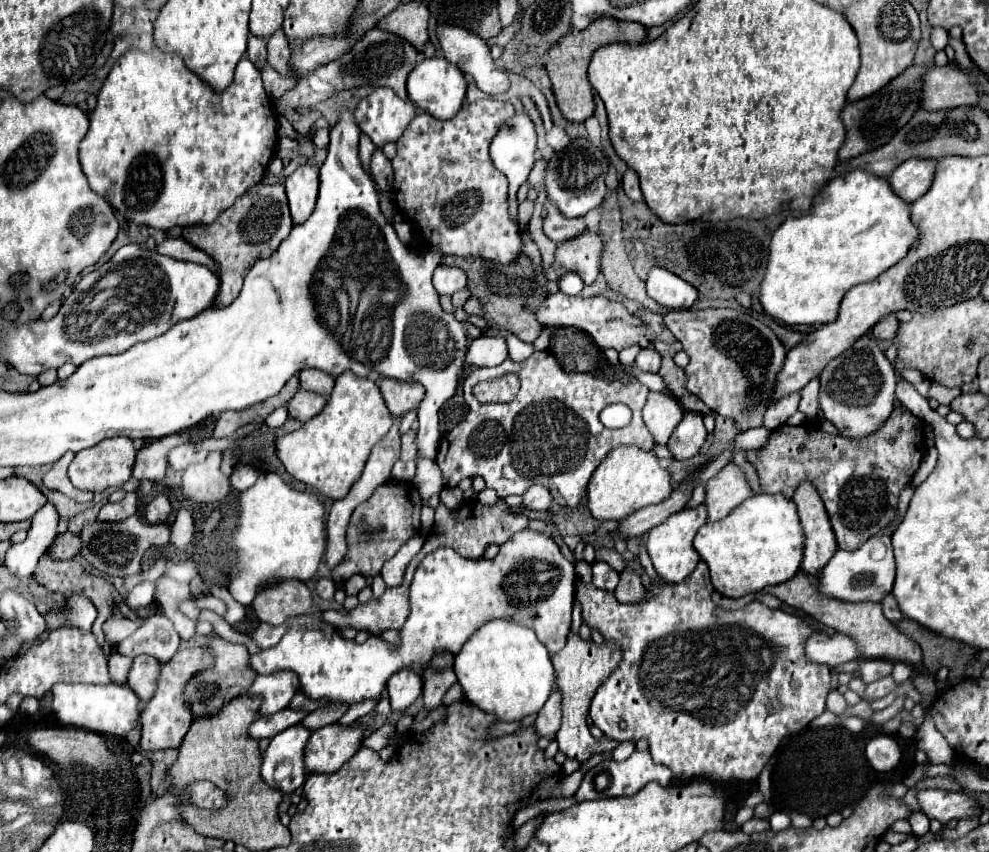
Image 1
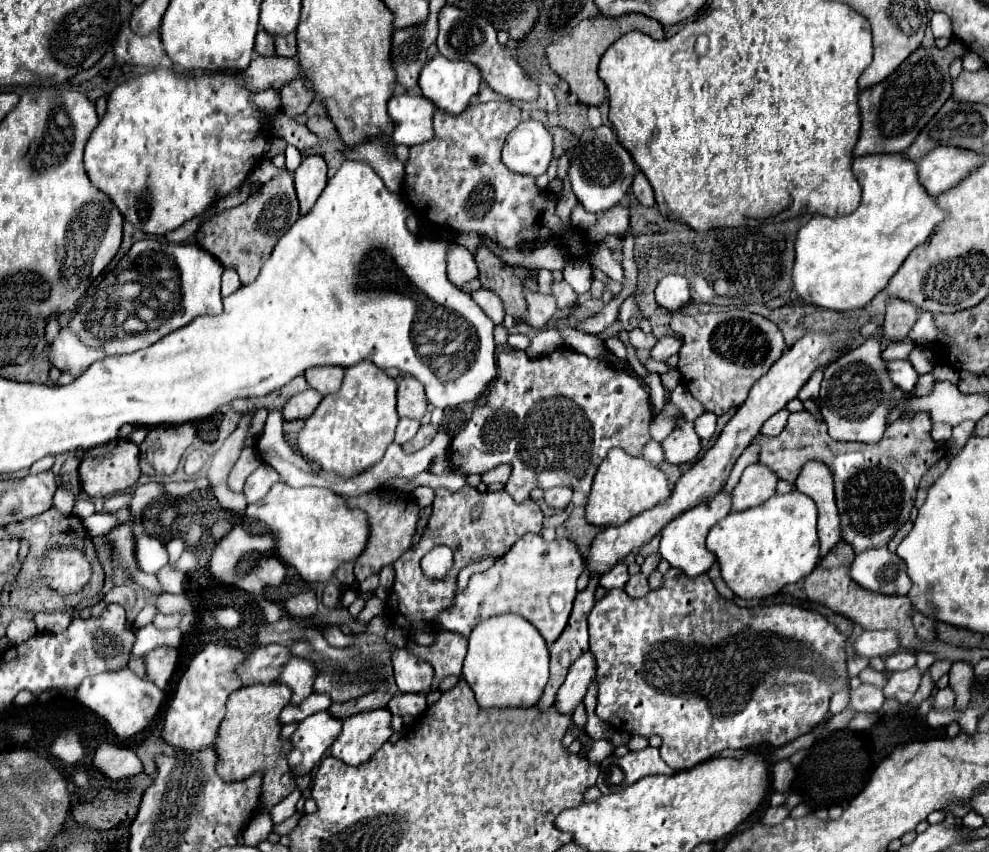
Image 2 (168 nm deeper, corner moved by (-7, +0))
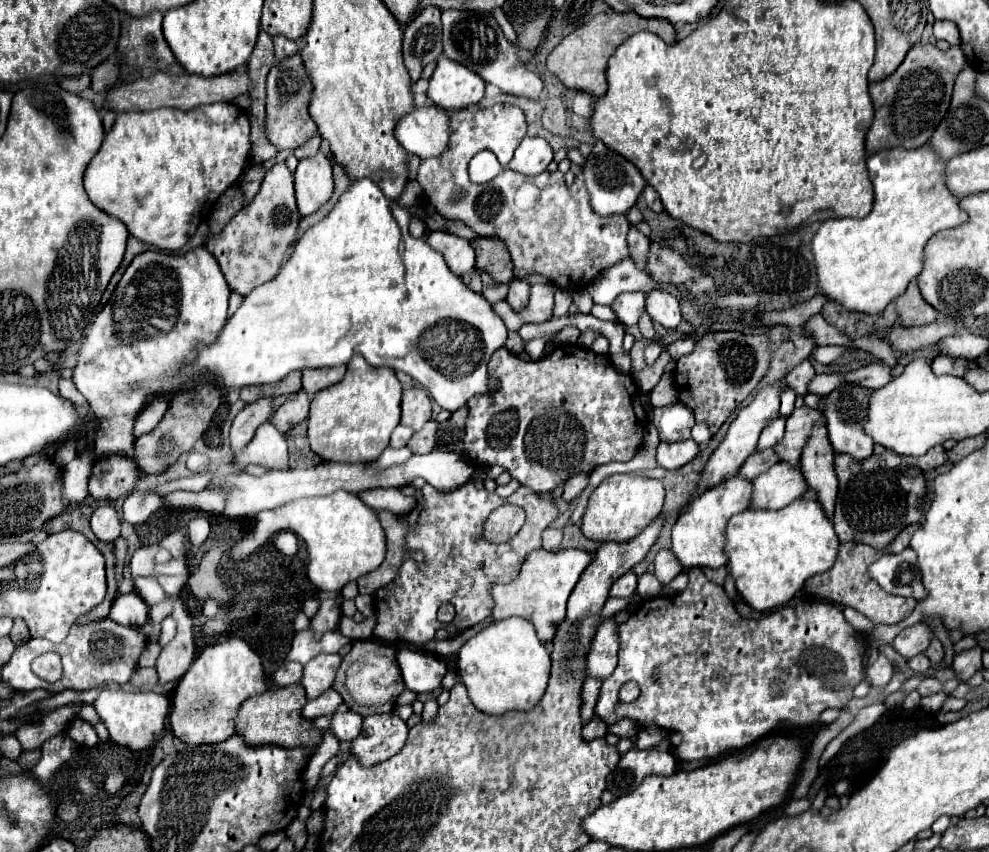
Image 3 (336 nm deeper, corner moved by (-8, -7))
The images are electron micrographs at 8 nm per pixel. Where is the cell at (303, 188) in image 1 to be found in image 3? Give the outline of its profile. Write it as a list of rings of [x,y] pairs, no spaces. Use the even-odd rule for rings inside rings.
[[[317,152],[313,158],[299,160],[295,170],[295,198],[301,216],[317,212],[333,196],[331,160],[325,152]]]

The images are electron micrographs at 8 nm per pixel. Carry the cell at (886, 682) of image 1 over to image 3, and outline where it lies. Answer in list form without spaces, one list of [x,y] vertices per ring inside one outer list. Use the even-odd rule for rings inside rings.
[[[927,678],[927,680],[923,680],[923,682],[919,684],[917,692],[919,692],[921,696],[927,696],[927,694],[933,694],[933,692],[939,692],[941,688],[943,688],[943,682],[941,682],[941,680],[937,680],[937,678]]]

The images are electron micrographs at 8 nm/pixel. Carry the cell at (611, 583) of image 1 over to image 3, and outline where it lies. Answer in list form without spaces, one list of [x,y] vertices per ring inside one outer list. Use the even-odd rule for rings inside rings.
[[[631,570],[631,572],[623,574],[623,576],[611,586],[611,596],[621,596],[621,598],[625,598],[625,596],[633,594],[635,588],[637,588],[637,574]]]

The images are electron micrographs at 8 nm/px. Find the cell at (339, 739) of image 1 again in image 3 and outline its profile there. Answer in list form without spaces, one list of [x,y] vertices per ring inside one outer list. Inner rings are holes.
[[[393,712],[365,716],[361,736],[351,742],[351,754],[357,756],[363,766],[385,762],[405,746],[407,734],[407,724]]]

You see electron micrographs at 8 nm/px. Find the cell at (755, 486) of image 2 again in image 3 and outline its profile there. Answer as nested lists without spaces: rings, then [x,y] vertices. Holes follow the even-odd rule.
[[[779,462],[775,466],[771,466],[767,472],[759,474],[755,480],[753,480],[753,502],[751,502],[751,508],[769,508],[769,510],[779,510],[779,508],[785,508],[787,504],[791,504],[793,500],[801,498],[805,492],[807,492],[807,482],[803,478],[803,472],[801,472],[801,464],[785,464],[785,462]]]

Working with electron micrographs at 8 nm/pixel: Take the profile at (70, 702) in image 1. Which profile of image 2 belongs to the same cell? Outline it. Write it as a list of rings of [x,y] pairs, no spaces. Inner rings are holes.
[[[122,669],[120,673],[100,673],[84,679],[78,687],[76,701],[108,721],[108,725],[120,739],[128,739],[150,725],[164,701],[164,693],[156,685],[152,685],[152,681],[136,677],[130,669]]]

